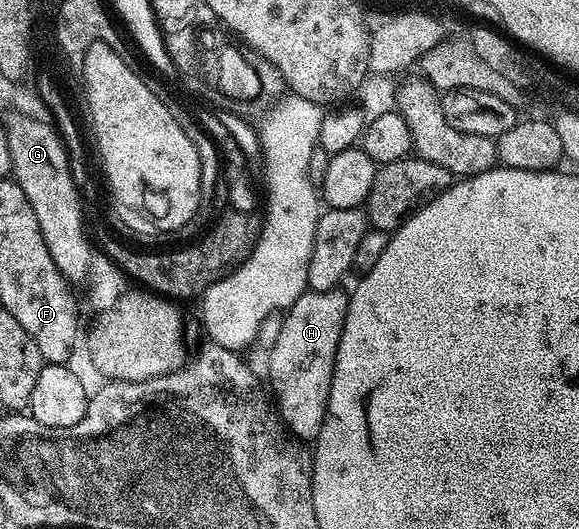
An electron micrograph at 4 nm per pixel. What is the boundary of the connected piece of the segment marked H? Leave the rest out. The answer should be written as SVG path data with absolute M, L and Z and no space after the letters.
M342 290L303 292L281 317L283 320L278 328L278 337L270 348L268 384L278 414L287 428L303 442L317 441L324 426L332 390L336 350L340 346L340 334L344 330L349 301L349 295L345 291L342 293Z

